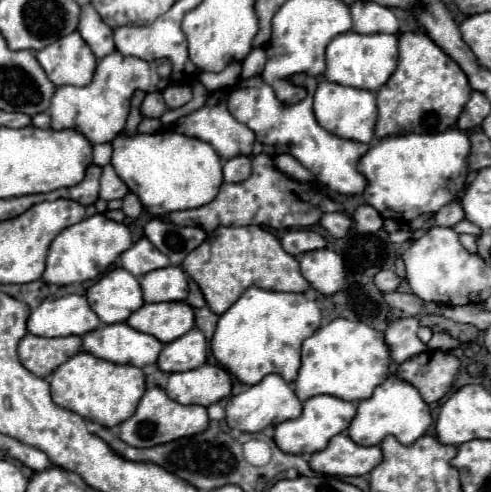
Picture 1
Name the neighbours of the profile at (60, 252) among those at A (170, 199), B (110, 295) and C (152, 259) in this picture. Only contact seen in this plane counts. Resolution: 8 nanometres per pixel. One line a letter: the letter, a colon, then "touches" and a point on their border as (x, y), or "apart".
A: apart
B: touches (104, 272)
C: touches (124, 251)

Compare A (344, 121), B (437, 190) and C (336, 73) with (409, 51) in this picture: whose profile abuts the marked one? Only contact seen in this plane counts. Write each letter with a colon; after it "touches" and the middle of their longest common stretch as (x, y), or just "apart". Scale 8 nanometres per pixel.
A: touches (376, 116)
B: touches (416, 133)
C: touches (395, 65)

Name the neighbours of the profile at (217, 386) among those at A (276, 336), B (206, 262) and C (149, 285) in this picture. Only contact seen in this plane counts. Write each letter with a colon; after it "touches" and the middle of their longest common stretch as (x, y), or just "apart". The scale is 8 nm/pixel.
A: touches (226, 369)
B: apart
C: apart

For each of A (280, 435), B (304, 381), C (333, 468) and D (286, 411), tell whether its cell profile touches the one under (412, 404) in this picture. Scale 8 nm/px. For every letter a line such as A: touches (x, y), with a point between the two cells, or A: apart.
A: touches (352, 418)
B: touches (374, 388)
C: touches (358, 443)
D: apart

